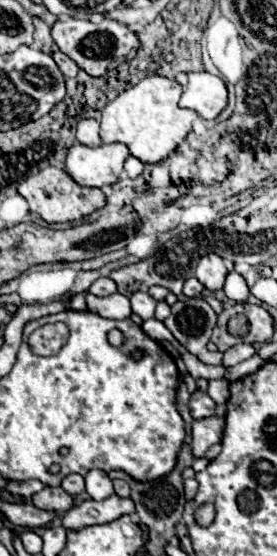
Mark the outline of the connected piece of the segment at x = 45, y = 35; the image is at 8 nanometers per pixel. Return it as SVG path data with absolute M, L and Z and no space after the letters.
M33 18L35 22L35 48L49 54L51 52L51 46L53 46L53 38L51 38L51 28L39 20L39 18Z

